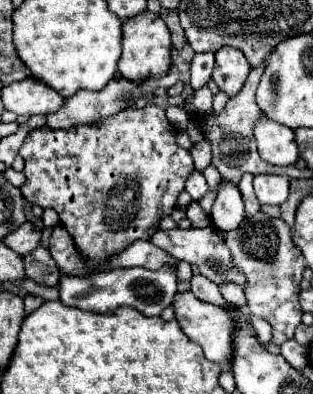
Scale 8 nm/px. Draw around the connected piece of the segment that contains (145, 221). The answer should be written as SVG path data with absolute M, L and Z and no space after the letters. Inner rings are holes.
M156 104L126 108L114 114L114 118L98 122L98 126L74 126L74 130L36 128L26 136L20 156L26 162L22 196L30 204L58 212L60 224L70 232L74 246L78 246L90 268L106 266L114 254L126 250L134 240L150 240L158 230L158 222L176 208L178 194L184 190L190 170L194 170L190 152L176 144L176 130L168 122L166 110Z

